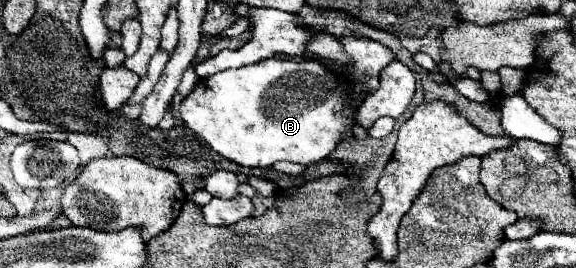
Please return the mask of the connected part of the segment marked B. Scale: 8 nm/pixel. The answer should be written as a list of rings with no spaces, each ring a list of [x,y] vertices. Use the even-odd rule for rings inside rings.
[[[261,60],[237,70],[223,70],[209,78],[201,78],[193,92],[181,102],[179,116],[187,128],[199,134],[205,144],[219,156],[249,168],[267,168],[273,162],[287,160],[309,166],[325,160],[343,134],[355,124],[355,110],[361,104],[363,90],[333,76],[329,70],[321,70],[317,60],[301,60],[301,70],[293,70],[293,60]]]

